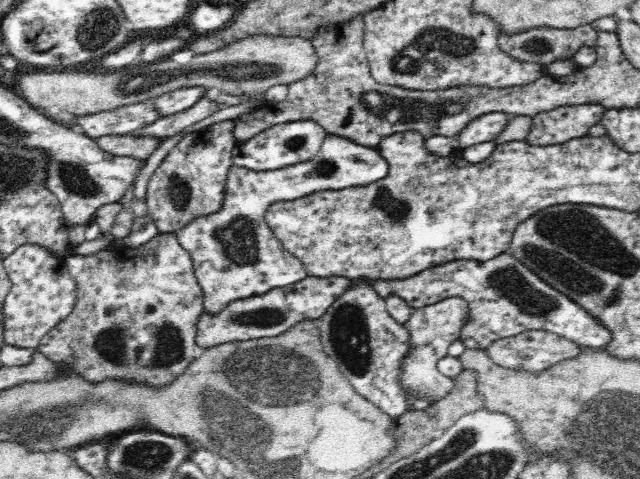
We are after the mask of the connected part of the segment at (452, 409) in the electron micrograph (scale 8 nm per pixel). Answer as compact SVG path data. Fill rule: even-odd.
M462 370L455 379L452 391L437 402L428 405L424 410L408 410L404 415L398 418L397 427L395 429L395 436L400 437L398 443L398 451L392 455L396 459L414 455L422 447L426 446L432 441L432 432L435 430L444 430L453 427L462 417L474 413L484 407L485 399L477 390L477 373L474 370ZM406 453L406 455L402 455Z

